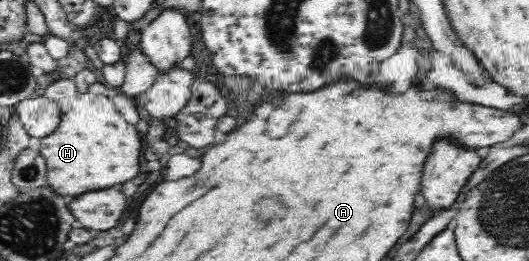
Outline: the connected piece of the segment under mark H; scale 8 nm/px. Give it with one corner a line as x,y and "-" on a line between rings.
78,92
76,95
70,96
69,98
59,100
58,104
60,108
61,122
58,124
58,127
50,133
50,135
39,138
39,151
45,157
49,186
53,189
53,191
71,198
76,197
76,195
82,195
82,193
88,193
88,191
96,191
96,188
111,188
116,184
124,184
138,175
140,169
138,161
140,161
140,151
142,151
142,140
140,139
140,134
136,126
128,123
128,121
126,121
126,119
124,119
124,117
120,114
116,105
112,102
112,97
106,96
106,94
102,93

